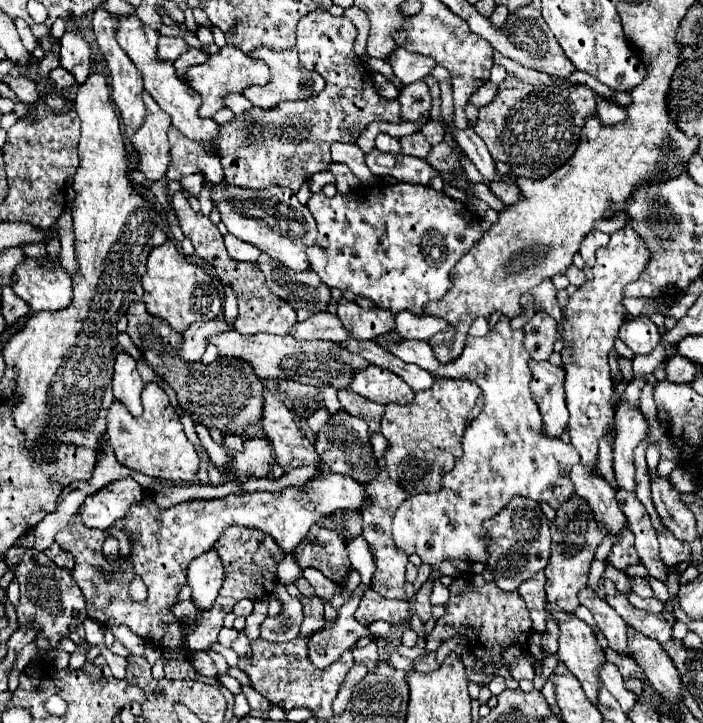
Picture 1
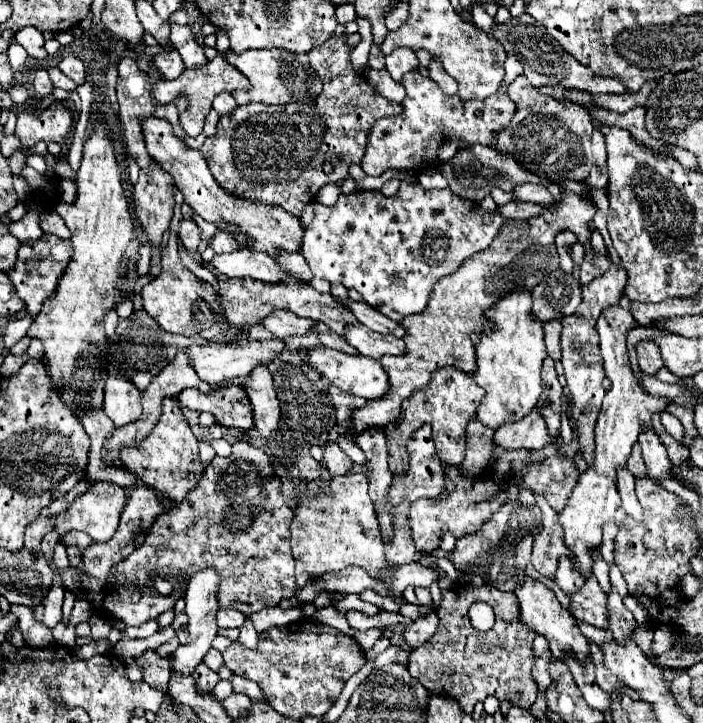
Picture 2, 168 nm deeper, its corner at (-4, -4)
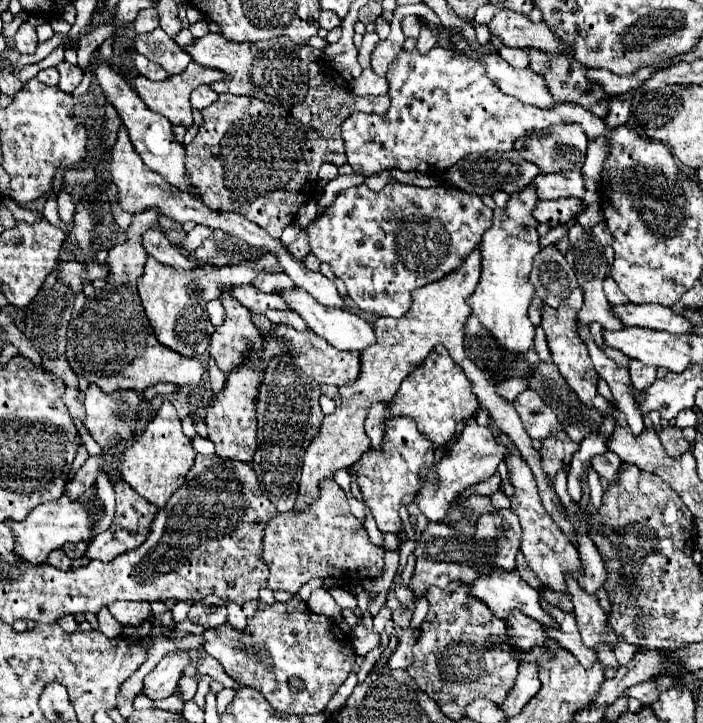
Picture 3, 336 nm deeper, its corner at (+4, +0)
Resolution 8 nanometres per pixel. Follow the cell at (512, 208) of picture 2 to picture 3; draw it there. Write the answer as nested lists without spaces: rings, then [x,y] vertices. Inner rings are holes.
[[[558,198],[558,200],[540,200],[534,210],[534,218],[538,222],[546,222],[550,226],[568,224],[580,212],[586,210],[586,202],[580,198]]]

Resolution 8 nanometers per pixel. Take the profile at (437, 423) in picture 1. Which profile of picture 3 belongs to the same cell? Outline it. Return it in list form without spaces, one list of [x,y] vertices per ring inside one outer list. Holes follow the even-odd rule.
[[[438,344],[428,358],[402,382],[400,390],[388,404],[374,404],[370,408],[370,414],[366,418],[366,434],[370,436],[370,442],[374,448],[382,448],[382,436],[384,436],[384,420],[382,418],[394,418],[394,416],[410,416],[416,421],[418,430],[426,438],[434,442],[434,446],[444,446],[450,442],[450,438],[456,432],[456,424],[462,420],[468,420],[476,416],[478,412],[478,400],[472,394],[472,386],[464,374],[464,370],[450,358],[446,348]]]

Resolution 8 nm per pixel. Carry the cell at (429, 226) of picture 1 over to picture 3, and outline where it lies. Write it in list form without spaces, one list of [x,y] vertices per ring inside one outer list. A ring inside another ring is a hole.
[[[390,182],[384,190],[372,192],[368,186],[360,184],[340,192],[334,204],[308,226],[310,252],[320,262],[332,266],[336,278],[344,280],[348,288],[348,296],[354,304],[366,312],[376,316],[402,318],[410,304],[410,292],[414,288],[426,286],[428,282],[436,282],[446,274],[458,270],[466,256],[478,248],[482,234],[492,224],[492,210],[484,206],[480,196],[450,190],[446,186],[434,188],[418,188],[400,182]]]

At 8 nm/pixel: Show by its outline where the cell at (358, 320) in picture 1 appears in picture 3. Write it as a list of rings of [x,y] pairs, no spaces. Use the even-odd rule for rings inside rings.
[[[260,274],[254,286],[262,292],[278,292],[278,288],[294,288],[294,282],[286,274]]]

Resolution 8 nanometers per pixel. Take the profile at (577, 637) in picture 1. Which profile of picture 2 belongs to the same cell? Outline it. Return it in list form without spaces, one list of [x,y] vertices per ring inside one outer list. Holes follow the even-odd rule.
[[[526,578],[526,582],[522,584],[522,588],[518,588],[514,592],[518,596],[518,602],[520,602],[520,618],[532,628],[536,630],[538,634],[544,634],[548,636],[550,640],[550,650],[554,654],[556,660],[562,660],[568,656],[568,650],[574,654],[576,662],[584,668],[586,666],[586,660],[590,658],[590,644],[588,644],[588,638],[580,632],[578,628],[578,620],[560,606],[560,602],[556,600],[554,592],[550,588],[546,588],[542,582],[536,582],[532,578]]]

